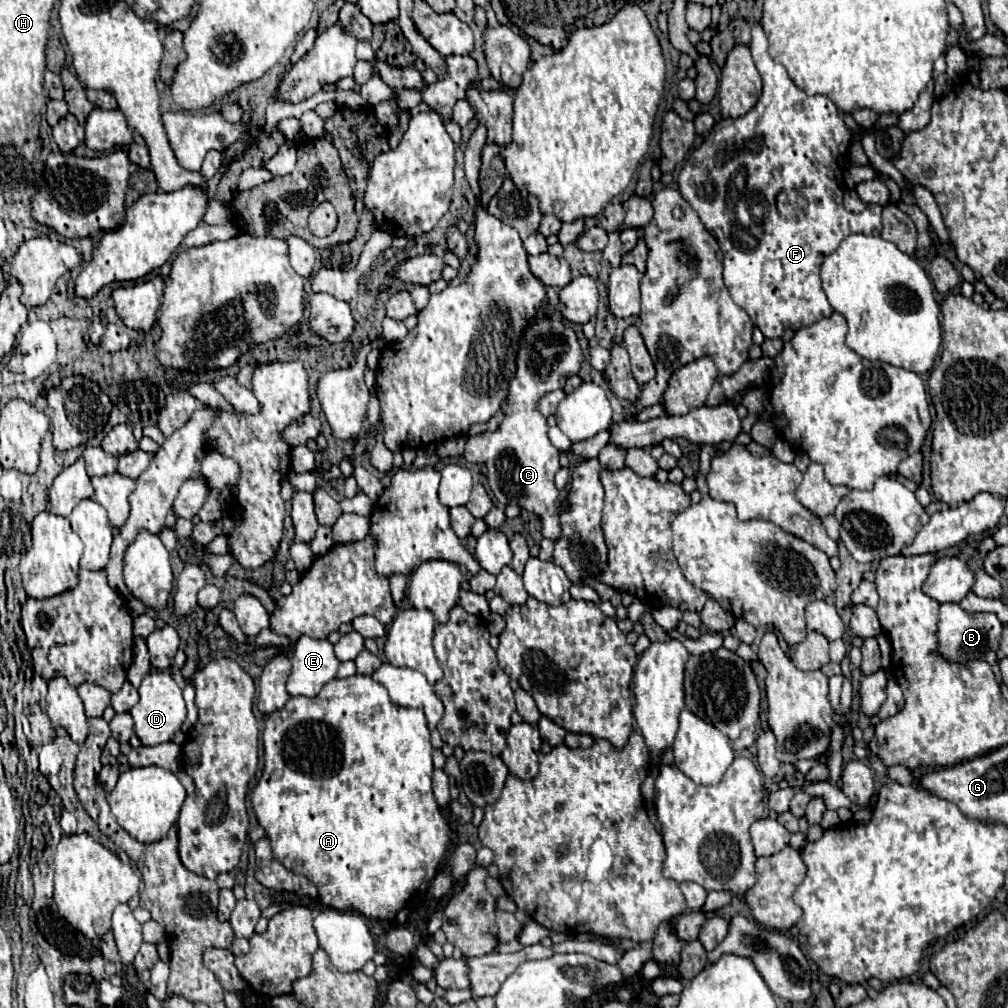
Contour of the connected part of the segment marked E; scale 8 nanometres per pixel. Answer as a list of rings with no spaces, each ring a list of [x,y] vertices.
[[[300,636],[292,648],[292,674],[286,684],[288,694],[314,698],[326,682],[336,678],[338,666],[340,660],[328,640]]]

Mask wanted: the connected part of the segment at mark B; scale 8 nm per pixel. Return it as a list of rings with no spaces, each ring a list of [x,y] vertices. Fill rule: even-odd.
[[[942,604],[940,606],[940,622],[938,622],[940,648],[938,648],[938,652],[952,662],[966,664],[968,660],[984,660],[998,674],[996,652],[998,652],[1000,632],[1002,632],[1002,622],[998,620],[996,614],[990,614],[990,612],[972,614],[972,612],[962,610],[958,604]]]

